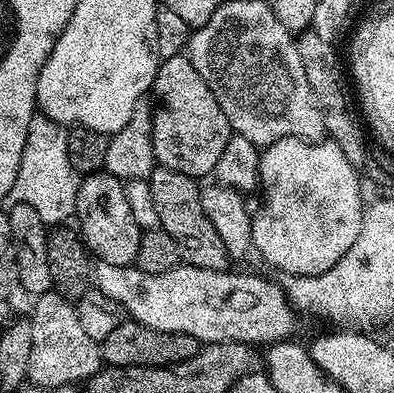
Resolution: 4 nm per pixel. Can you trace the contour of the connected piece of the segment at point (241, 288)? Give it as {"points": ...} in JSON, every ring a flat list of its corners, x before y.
{"points":[[98,264,95,269,95,289,96,292,107,295,114,303,120,305,122,310,132,320,143,323,147,327,155,327,155,331,179,331,191,335,197,341,202,343,219,343,220,341,243,341,246,343,258,343,257,341,265,341,264,343,272,343,274,341,288,341,294,336,293,332,297,329,298,310,289,304,285,290,280,284,272,285,263,277,256,277,253,273,233,273,234,271,226,271,224,269,200,269,194,265,180,264,177,268,167,271,166,273,144,273,137,268,136,264,131,265,106,265]]}

